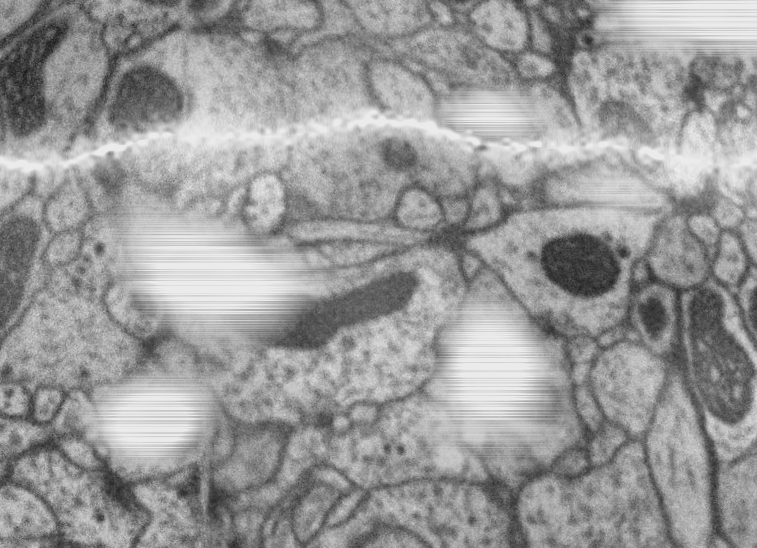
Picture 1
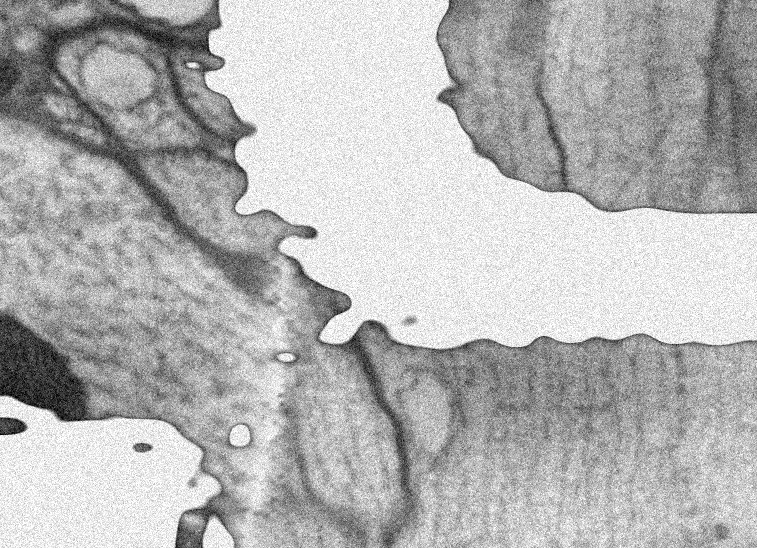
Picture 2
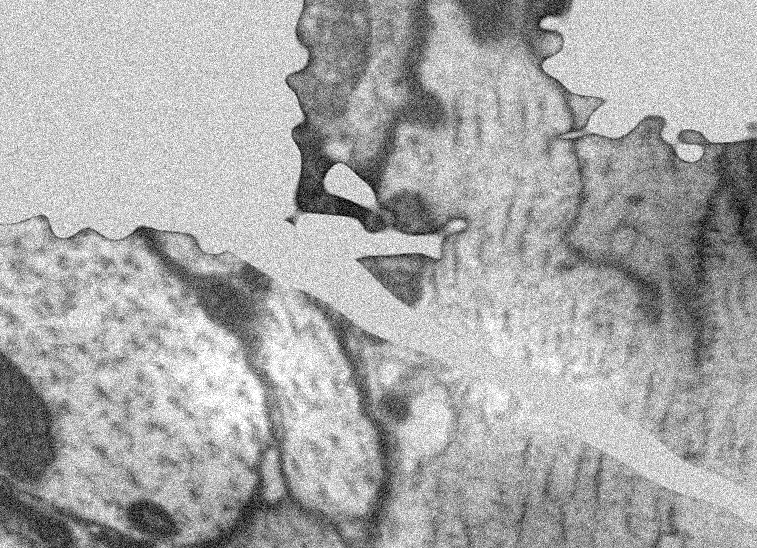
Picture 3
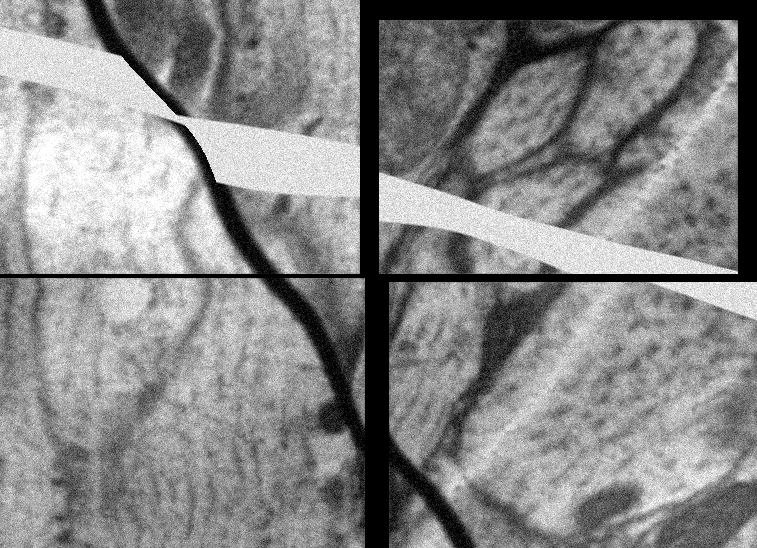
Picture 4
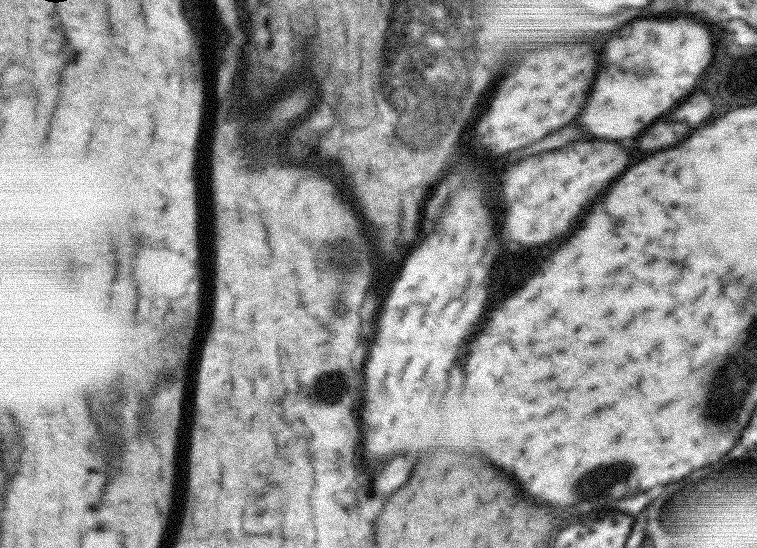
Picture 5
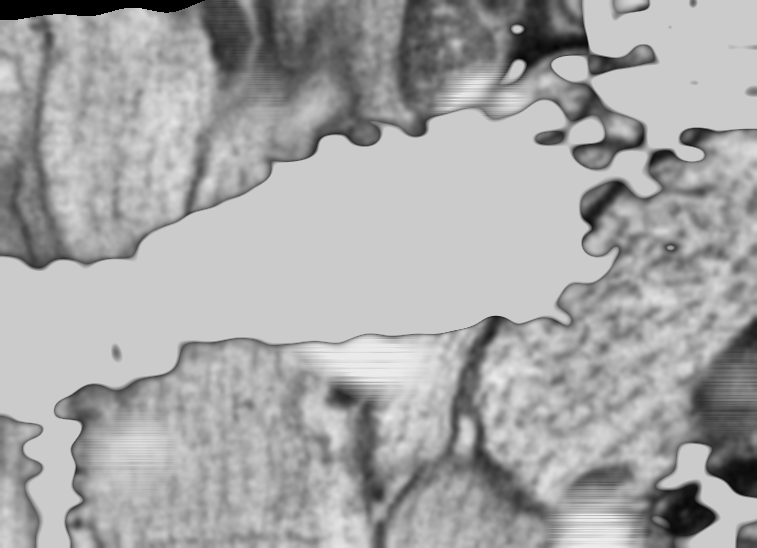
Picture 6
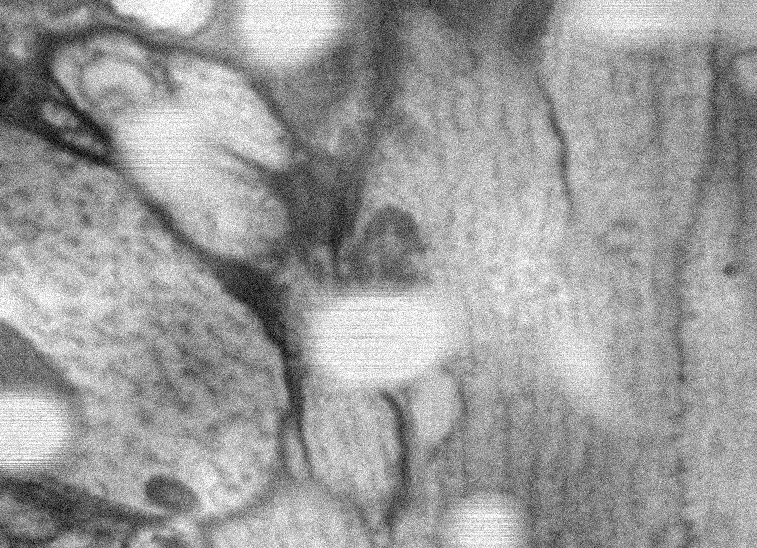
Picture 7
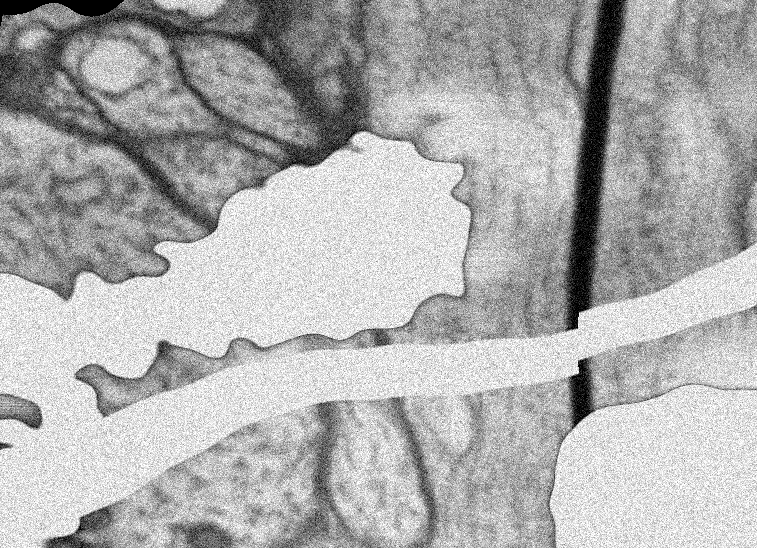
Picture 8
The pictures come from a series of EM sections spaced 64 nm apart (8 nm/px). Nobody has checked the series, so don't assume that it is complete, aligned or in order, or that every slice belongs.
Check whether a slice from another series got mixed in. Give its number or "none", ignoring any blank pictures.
1

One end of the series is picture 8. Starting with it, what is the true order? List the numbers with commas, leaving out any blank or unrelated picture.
8, 2, 7, 3, 6, 5, 4

